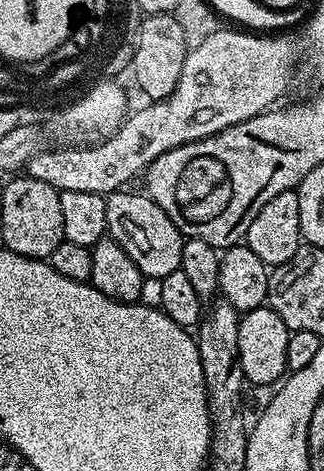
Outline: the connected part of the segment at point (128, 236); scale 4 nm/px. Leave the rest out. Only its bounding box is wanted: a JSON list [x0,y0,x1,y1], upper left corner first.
[107,188,185,280]

